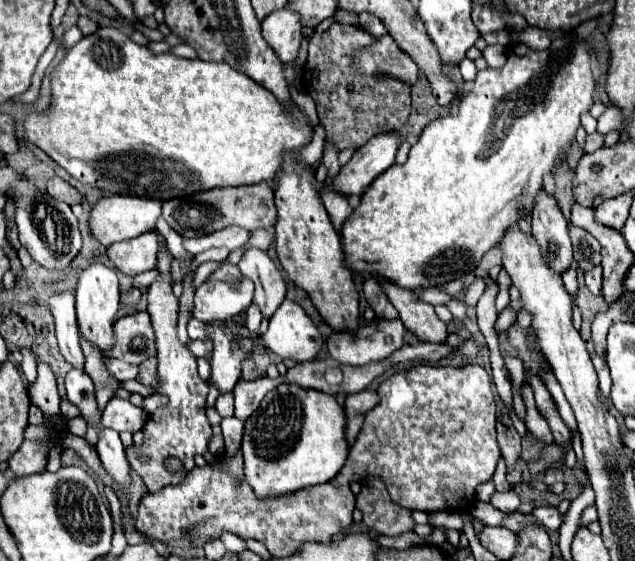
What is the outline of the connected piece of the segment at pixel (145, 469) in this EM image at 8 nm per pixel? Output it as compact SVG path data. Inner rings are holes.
M161 242L161 252L159 252L159 264L157 270L161 272L161 278L149 286L149 306L147 312L151 314L151 322L155 328L157 336L157 376L159 376L159 386L157 394L167 396L169 402L161 408L157 408L153 414L149 414L147 424L143 426L143 444L141 446L129 446L127 448L127 460L131 468L141 476L143 484L151 494L165 486L177 486L183 482L185 474L195 468L195 456L203 456L209 452L209 440L211 440L211 426L205 418L205 400L209 394L207 382L203 382L197 374L197 362L193 354L187 350L185 344L179 342L175 326L177 326L177 312L179 312L179 300L171 292L171 282L167 280L169 276L169 266L171 266L173 256L167 252L165 242ZM167 456L177 456L181 462L185 462L185 472L167 472L163 466L163 460Z

